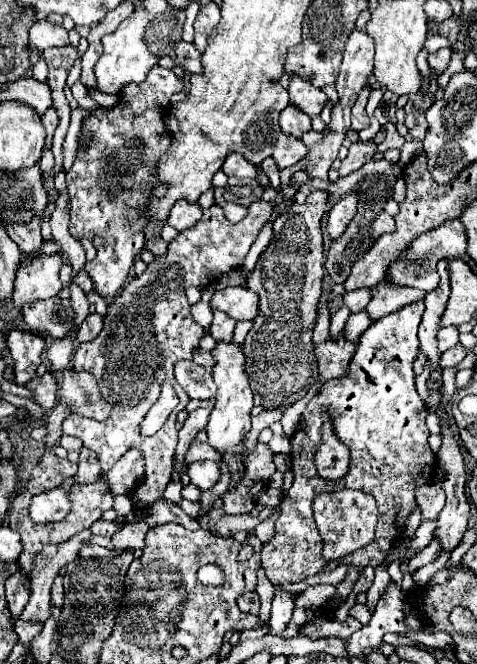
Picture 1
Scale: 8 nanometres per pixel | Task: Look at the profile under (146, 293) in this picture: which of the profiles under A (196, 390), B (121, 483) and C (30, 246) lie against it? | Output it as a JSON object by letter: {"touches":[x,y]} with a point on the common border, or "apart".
{"A":{"touches":[179,383]},"B":{"touches":[125,453]},"C":"apart"}

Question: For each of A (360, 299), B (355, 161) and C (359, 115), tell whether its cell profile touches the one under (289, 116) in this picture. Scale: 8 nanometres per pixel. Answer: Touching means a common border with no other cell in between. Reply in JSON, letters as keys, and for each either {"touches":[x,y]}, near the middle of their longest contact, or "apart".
{"A":"apart","B":"apart","C":"apart"}

